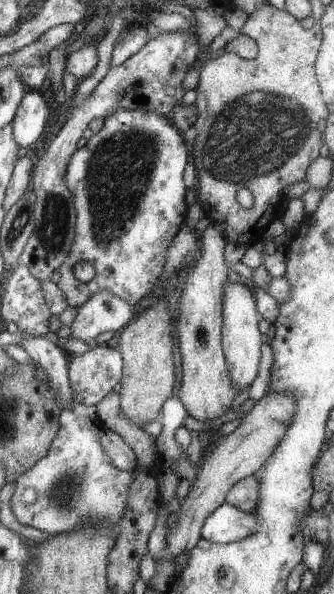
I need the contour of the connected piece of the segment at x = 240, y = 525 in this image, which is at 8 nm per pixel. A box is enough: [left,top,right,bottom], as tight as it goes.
[201,503,257,544]

